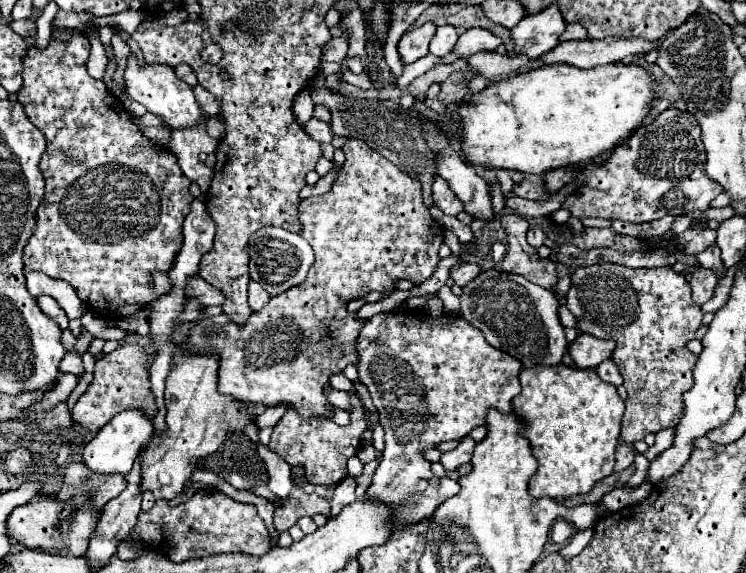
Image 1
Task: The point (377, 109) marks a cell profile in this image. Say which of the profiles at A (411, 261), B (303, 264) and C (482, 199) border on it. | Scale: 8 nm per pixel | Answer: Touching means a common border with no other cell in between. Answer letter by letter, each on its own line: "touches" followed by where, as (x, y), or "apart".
A: touches (394, 165)
B: apart
C: touches (437, 163)

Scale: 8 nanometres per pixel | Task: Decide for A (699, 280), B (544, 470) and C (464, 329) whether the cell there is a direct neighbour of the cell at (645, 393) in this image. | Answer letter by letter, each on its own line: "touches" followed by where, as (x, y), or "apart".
A: touches (691, 296)
B: touches (620, 421)
C: apart

